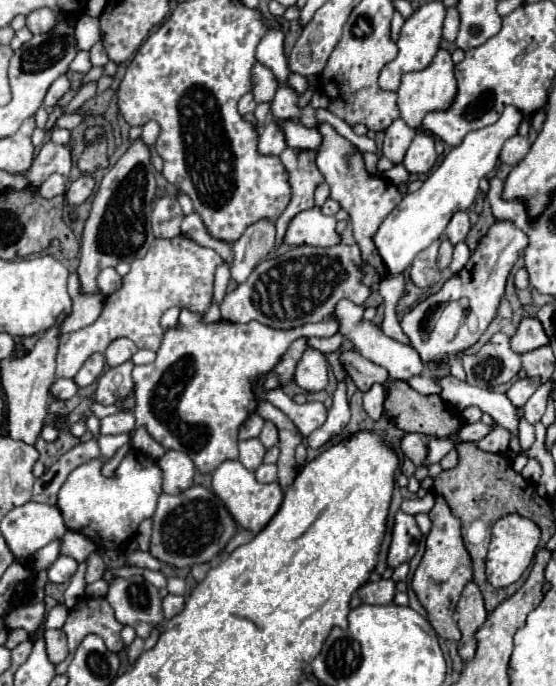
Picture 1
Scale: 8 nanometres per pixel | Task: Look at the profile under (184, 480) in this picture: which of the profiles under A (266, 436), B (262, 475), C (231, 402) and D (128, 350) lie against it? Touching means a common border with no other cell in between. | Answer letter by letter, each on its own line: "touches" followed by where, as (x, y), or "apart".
A: apart
B: apart
C: touches (185, 454)
D: apart

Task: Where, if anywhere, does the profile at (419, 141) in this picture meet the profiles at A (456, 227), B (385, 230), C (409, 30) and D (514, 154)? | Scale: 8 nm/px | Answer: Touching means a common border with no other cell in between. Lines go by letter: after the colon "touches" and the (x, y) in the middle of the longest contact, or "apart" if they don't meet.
A: apart
B: touches (433, 167)
C: apart
D: apart

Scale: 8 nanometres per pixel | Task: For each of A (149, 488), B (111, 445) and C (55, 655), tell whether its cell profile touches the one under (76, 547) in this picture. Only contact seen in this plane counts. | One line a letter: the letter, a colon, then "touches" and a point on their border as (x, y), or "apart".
A: touches (85, 536)
B: apart
C: apart

